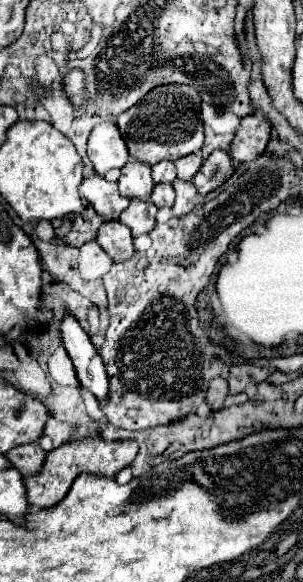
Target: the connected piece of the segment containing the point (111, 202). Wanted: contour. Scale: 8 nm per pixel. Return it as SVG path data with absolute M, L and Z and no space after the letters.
M90 176L84 178L80 184L80 194L92 204L92 208L104 218L104 220L118 220L118 216L128 208L128 198L122 198L118 194L118 186L100 178Z

